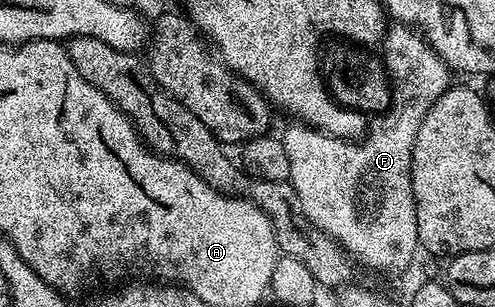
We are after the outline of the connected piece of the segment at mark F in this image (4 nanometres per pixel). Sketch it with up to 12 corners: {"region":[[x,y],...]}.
{"region":[[382,41],[396,109],[359,143],[289,123],[299,211],[372,270],[417,259],[412,151],[453,73]]}

